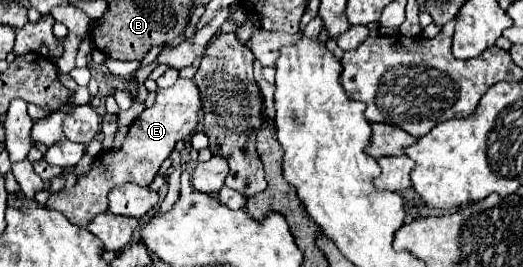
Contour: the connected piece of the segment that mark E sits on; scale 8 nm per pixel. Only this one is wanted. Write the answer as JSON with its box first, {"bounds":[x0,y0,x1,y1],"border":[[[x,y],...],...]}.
{"bounds":[45,79,201,227],"border":[[[177,79],[173,87],[159,89],[155,105],[147,107],[129,125],[123,145],[119,149],[101,151],[93,159],[91,169],[83,173],[71,189],[51,193],[53,197],[47,199],[45,207],[61,211],[77,227],[87,227],[95,215],[107,211],[107,193],[113,187],[121,183],[137,183],[141,187],[147,187],[155,179],[161,163],[171,155],[177,139],[189,137],[193,129],[199,125],[199,115],[201,115],[199,111],[201,111],[201,99],[199,99],[197,85],[191,79]]]}

